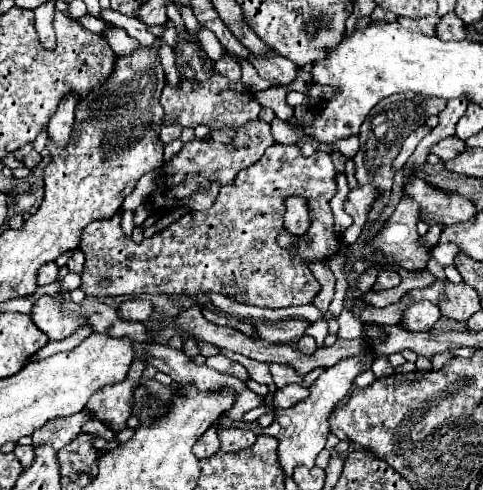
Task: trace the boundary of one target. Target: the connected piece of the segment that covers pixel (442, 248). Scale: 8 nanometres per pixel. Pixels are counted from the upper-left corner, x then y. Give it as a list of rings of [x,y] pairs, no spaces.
[[[438,243],[432,250],[432,256],[443,267],[453,266],[454,258],[459,251],[459,248],[452,243],[440,244]]]

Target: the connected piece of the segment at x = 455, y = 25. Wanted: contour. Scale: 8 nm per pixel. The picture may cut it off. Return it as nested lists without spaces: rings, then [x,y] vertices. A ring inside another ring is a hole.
[[[448,12],[436,24],[436,36],[440,40],[462,40],[466,36],[466,24],[454,12]]]

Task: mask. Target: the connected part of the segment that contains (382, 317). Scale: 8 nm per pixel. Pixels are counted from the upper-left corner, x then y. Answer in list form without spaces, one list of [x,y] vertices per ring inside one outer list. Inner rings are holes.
[[[400,300],[396,304],[386,306],[386,308],[364,308],[360,314],[360,320],[362,322],[378,322],[378,324],[400,324],[406,304],[410,304],[410,302]]]

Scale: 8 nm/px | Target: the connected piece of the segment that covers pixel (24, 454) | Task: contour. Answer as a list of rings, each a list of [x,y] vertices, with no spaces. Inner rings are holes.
[[[16,444],[14,454],[18,456],[18,460],[20,460],[24,470],[28,470],[34,464],[34,448],[32,446],[20,446],[20,444]]]

